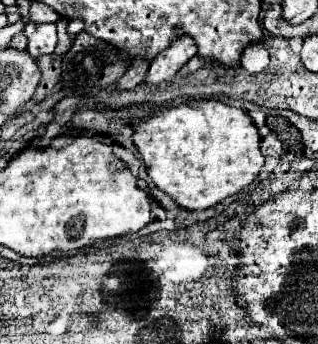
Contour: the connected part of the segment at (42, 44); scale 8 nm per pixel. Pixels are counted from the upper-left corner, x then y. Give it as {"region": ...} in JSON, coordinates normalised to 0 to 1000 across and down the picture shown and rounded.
{"region":[[[85,67],[72,84],[85,108],[85,154],[110,172],[129,160],[167,154],[179,131],[179,84],[173,67]]]}

